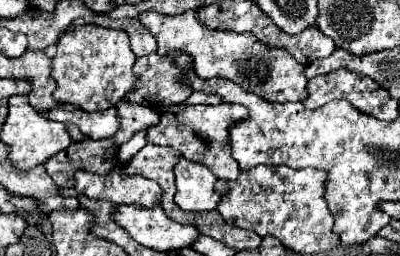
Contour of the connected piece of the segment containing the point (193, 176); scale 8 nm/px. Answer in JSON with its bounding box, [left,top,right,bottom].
[174,156,220,212]

